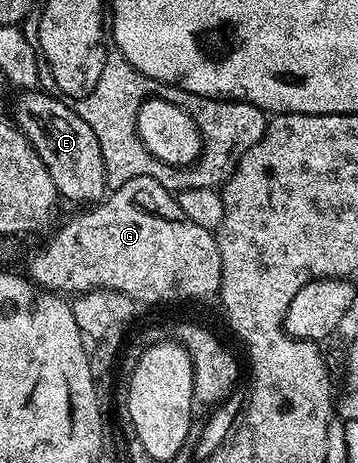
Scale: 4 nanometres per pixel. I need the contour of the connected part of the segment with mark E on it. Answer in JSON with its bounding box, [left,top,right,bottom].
[18,91,108,206]

